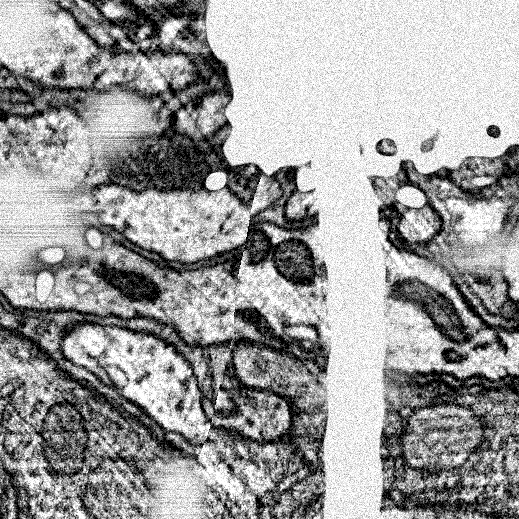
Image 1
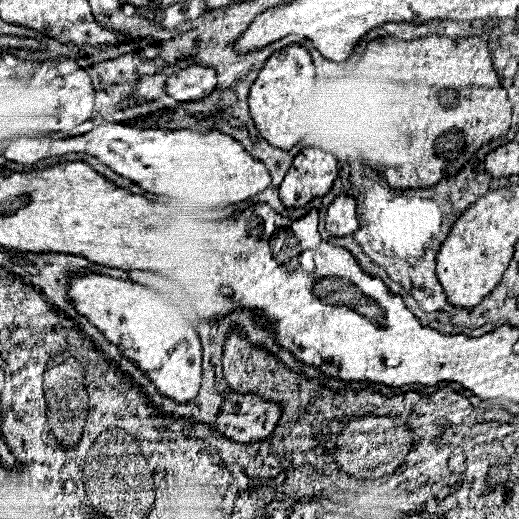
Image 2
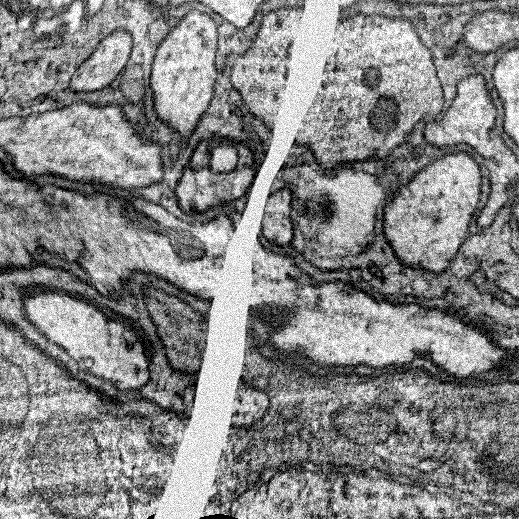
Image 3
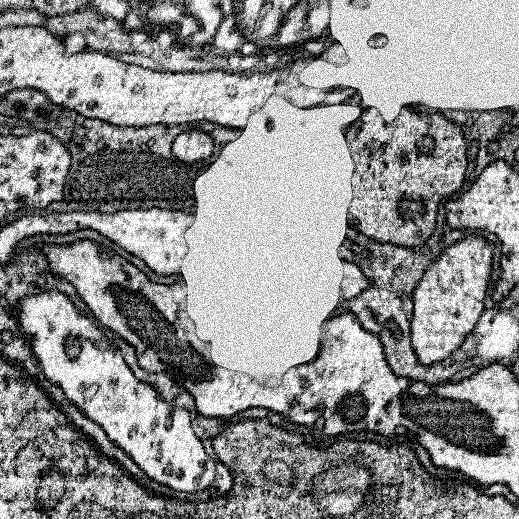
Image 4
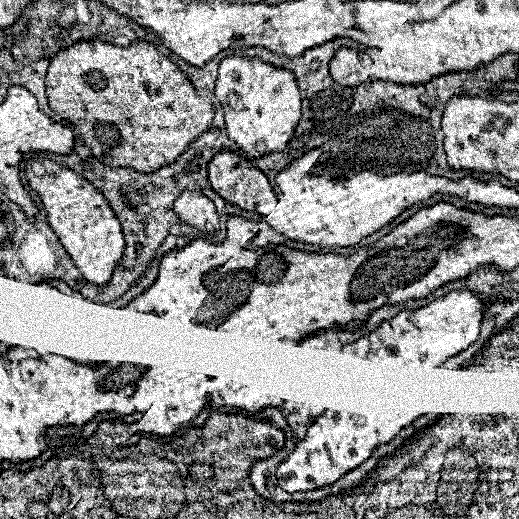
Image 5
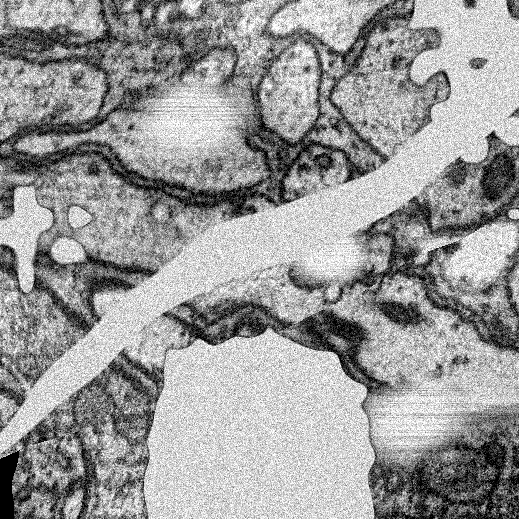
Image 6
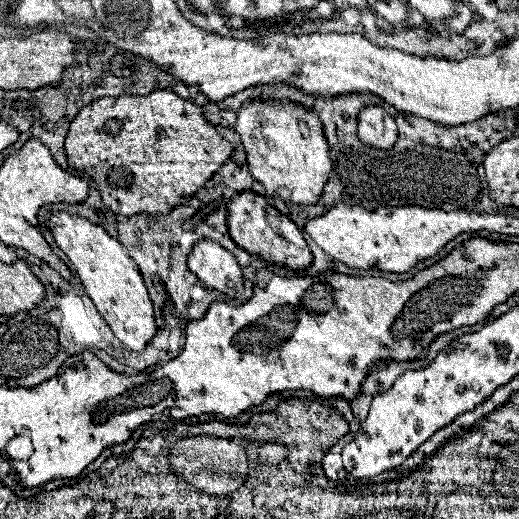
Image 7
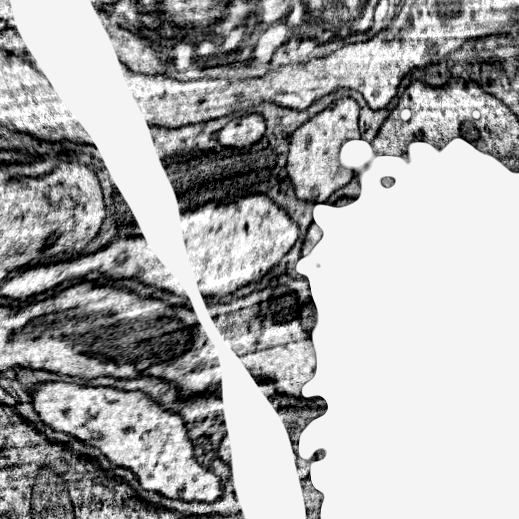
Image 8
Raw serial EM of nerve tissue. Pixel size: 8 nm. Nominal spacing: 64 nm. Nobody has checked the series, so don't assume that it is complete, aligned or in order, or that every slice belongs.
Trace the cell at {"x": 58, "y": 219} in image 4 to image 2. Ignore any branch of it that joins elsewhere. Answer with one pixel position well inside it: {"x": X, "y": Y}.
{"x": 215, "y": 169}

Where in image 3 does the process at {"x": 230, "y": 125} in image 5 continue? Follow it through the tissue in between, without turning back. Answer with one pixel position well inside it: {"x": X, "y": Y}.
{"x": 183, "y": 68}

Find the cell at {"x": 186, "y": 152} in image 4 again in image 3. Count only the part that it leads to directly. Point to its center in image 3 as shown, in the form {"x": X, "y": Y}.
{"x": 101, "y": 68}

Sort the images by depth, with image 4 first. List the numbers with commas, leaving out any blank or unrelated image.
4, 7, 5, 8, 1, 2, 6, 3

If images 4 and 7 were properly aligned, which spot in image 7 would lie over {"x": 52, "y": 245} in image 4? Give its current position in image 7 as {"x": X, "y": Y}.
{"x": 513, "y": 251}

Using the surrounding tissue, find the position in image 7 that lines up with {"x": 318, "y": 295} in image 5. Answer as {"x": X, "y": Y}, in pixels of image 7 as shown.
{"x": 373, "y": 320}

